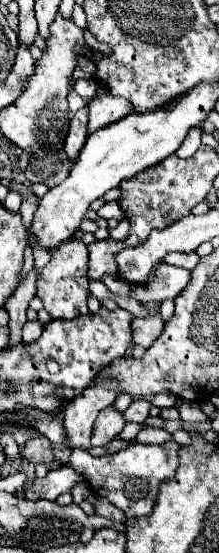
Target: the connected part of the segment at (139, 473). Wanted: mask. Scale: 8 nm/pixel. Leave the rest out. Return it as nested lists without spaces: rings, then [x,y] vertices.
[[[168,440],[164,444],[130,444],[128,448],[116,454],[106,454],[100,458],[90,456],[86,450],[74,448],[68,466],[82,474],[82,478],[88,480],[88,484],[98,496],[108,498],[128,518],[136,518],[150,514],[156,502],[160,482],[174,476],[178,468],[178,448],[180,446],[174,440]]]

